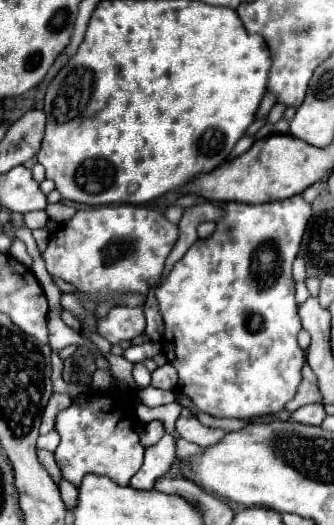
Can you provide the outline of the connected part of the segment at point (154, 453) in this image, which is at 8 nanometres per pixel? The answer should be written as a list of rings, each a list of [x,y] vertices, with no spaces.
[[[165,435],[159,443],[145,449],[145,463],[133,475],[131,485],[135,489],[153,489],[155,481],[161,479],[175,461],[177,461],[175,439],[171,435]]]

